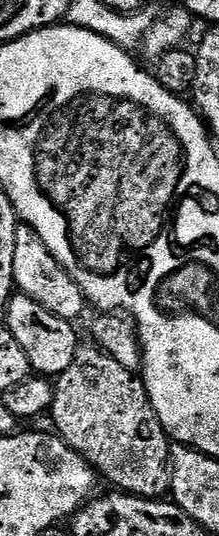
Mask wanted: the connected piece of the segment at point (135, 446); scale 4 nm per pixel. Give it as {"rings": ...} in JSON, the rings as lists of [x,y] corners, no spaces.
{"rings":[[[83,345],[79,349],[77,356],[72,360],[72,364],[65,372],[57,375],[56,381],[53,383],[54,399],[48,411],[48,418],[54,421],[53,429],[56,431],[57,437],[61,438],[66,445],[71,446],[83,460],[88,463],[99,475],[102,474],[111,482],[115,491],[123,494],[133,494],[136,498],[152,498],[162,500],[170,494],[170,452],[172,449],[171,439],[168,437],[165,430],[158,422],[158,417],[154,415],[154,410],[150,406],[150,401],[146,396],[146,390],[143,389],[141,381],[136,377],[135,371],[126,367],[124,364],[117,362],[113,356],[107,354],[105,350],[97,345]]]}

